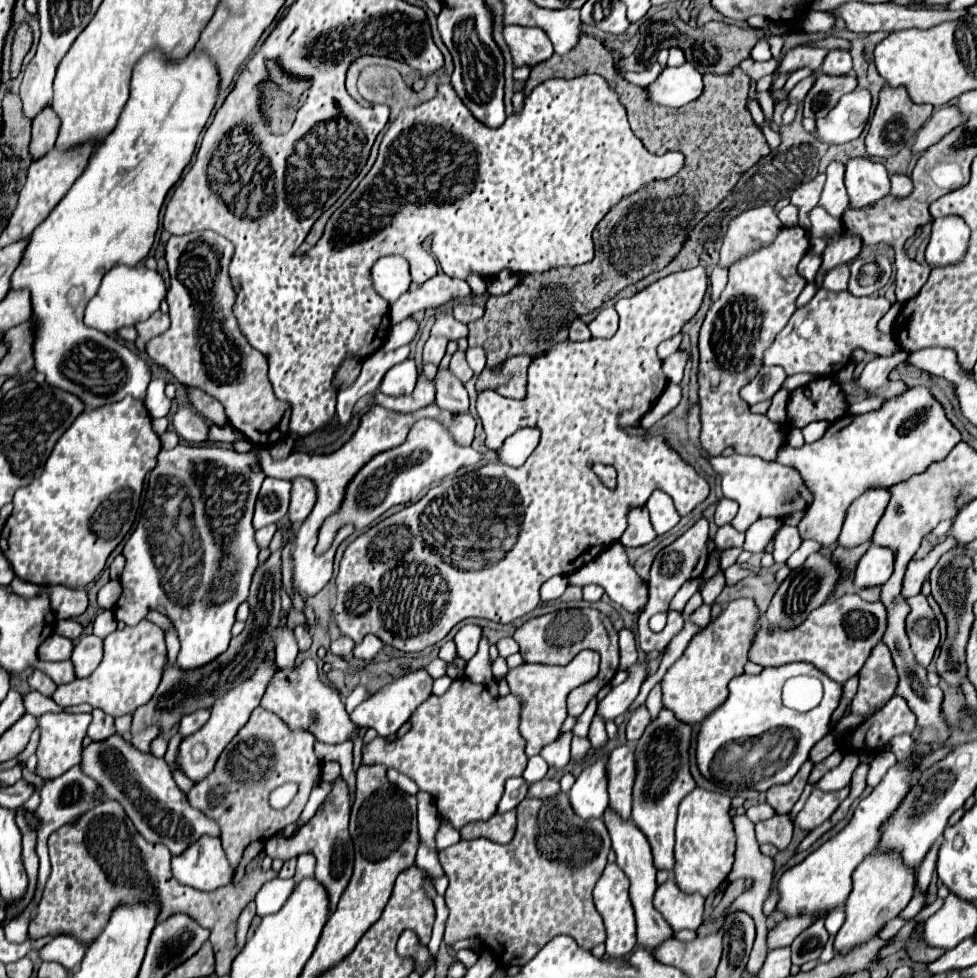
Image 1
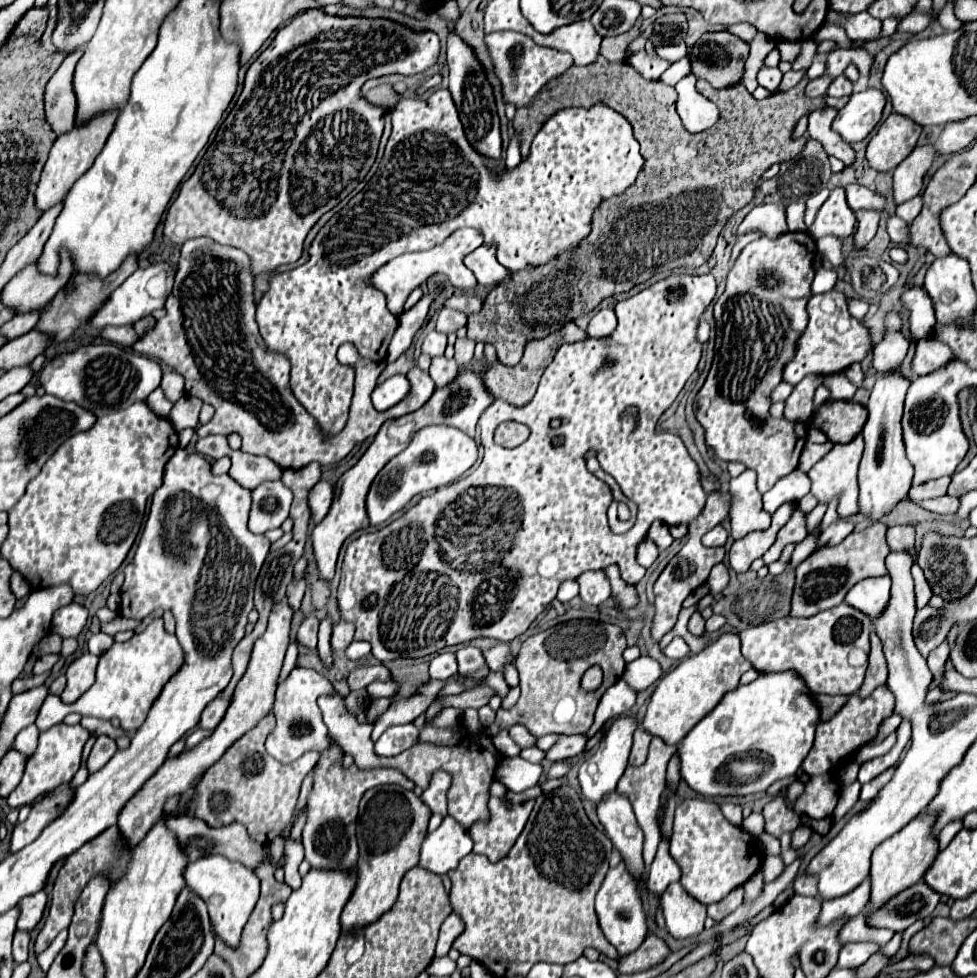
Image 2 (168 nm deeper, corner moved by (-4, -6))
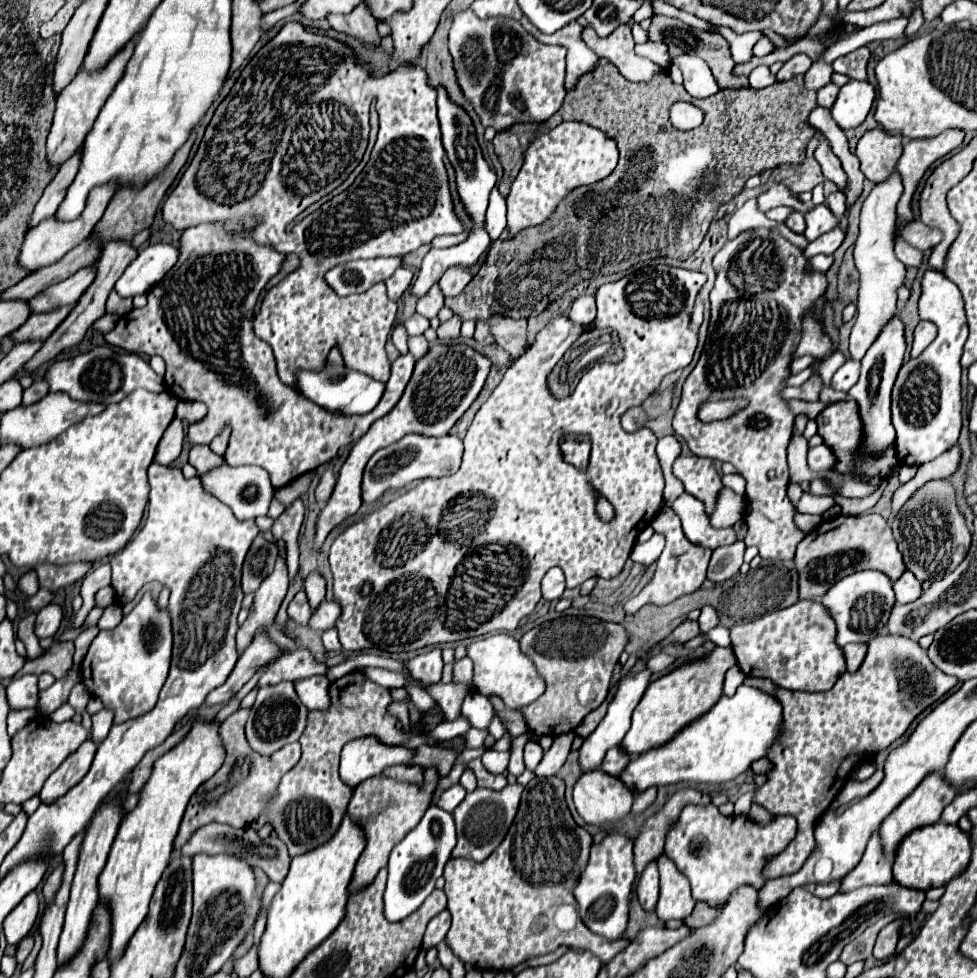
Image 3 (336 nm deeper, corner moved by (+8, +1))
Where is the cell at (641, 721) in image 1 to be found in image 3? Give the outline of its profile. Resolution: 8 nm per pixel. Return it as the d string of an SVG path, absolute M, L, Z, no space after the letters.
M612 748L612 750L606 752L606 756L604 756L604 760L602 760L602 764L600 764L598 770L606 772L606 774L610 774L610 776L618 776L618 774L626 768L628 760L630 760L630 758L628 758L620 748Z

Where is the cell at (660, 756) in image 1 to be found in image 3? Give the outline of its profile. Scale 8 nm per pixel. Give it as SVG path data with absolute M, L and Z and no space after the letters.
M650 862L638 884L638 902L646 912L654 912L656 900L658 900L658 868L656 862Z

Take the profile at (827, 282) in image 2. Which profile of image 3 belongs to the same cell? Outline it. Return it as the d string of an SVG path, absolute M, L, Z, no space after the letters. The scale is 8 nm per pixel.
M822 254L822 256L814 256L812 260L810 260L810 266L812 266L812 270L820 270L820 272L826 272L830 266L832 266L832 256L826 256L826 254Z

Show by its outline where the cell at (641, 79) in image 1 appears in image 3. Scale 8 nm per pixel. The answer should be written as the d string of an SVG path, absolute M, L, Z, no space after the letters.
M682 54L682 56L672 58L672 62L680 66L690 96L694 96L694 98L706 98L706 96L712 96L712 94L716 94L720 90L718 84L716 84L716 80L712 78L710 68L698 56Z

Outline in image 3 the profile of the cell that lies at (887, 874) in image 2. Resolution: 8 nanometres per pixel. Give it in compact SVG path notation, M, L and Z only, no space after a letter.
M930 772L918 786L914 792L910 792L908 798L902 800L902 804L898 804L882 822L880 826L880 838L882 838L882 844L884 844L884 852L886 856L892 860L894 858L894 852L900 844L900 840L916 830L916 828L922 828L924 824L936 824L940 820L940 814L942 810L954 800L958 792L954 788L948 788L948 784L944 784L944 780L940 780L940 772Z

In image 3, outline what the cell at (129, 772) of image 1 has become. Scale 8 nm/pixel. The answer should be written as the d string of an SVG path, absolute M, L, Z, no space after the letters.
M206 824L202 826L192 838L190 842L182 848L182 854L184 856L194 856L194 854L232 854L232 856L240 856L244 860L248 860L248 864L252 868L260 868L266 872L266 876L272 880L272 882L284 882L286 874L288 874L288 868L290 868L290 856L288 856L288 850L284 848L284 842L276 836L268 836L268 838L258 838L256 832L252 830L236 830L236 828L230 828L226 824Z

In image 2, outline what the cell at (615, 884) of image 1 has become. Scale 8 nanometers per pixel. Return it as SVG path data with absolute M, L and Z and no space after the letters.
M620 863L618 867L610 869L598 895L596 895L596 913L600 919L600 929L604 931L606 939L616 947L618 955L628 955L632 951L636 951L642 941L648 935L648 925L646 925L646 913L642 909L642 901L638 897L638 889L636 889L636 881L632 879L632 875L626 871L624 863Z

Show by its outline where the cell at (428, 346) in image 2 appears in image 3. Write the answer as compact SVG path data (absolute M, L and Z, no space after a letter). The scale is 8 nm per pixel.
M414 314L404 322L404 326L408 330L408 336L420 336L426 328L430 328L430 322L428 322L428 318L424 318L420 314Z

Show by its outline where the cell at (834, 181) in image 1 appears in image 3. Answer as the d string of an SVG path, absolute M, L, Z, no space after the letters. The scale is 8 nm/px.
M826 204L814 206L812 212L808 212L804 218L806 218L806 232L804 232L804 236L806 236L808 242L820 238L822 234L830 232L830 230L836 228L836 224L838 224L836 216L828 210Z

